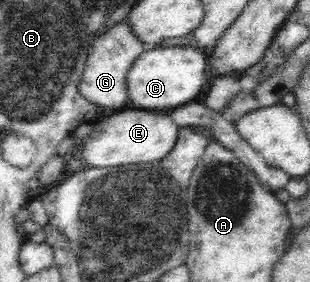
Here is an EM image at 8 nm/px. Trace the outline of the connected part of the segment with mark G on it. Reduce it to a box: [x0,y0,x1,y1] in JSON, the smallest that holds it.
[78,21,144,109]

